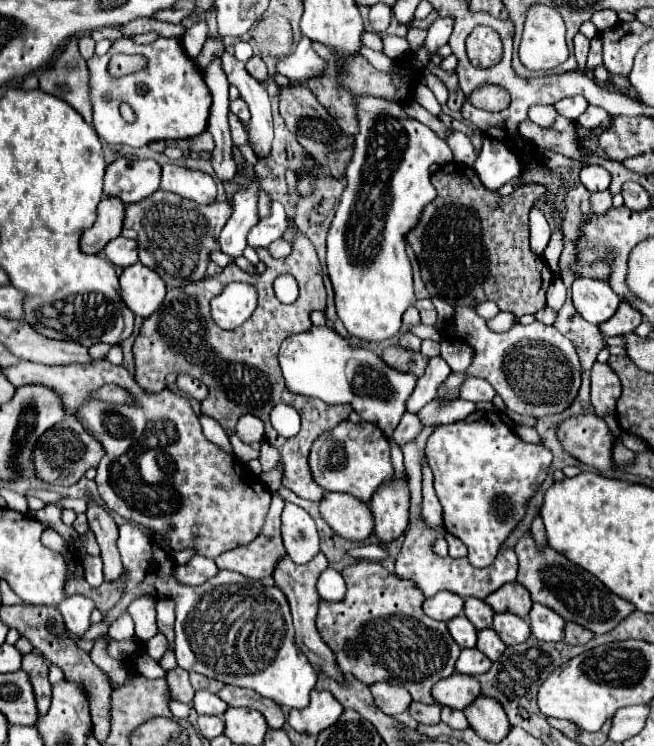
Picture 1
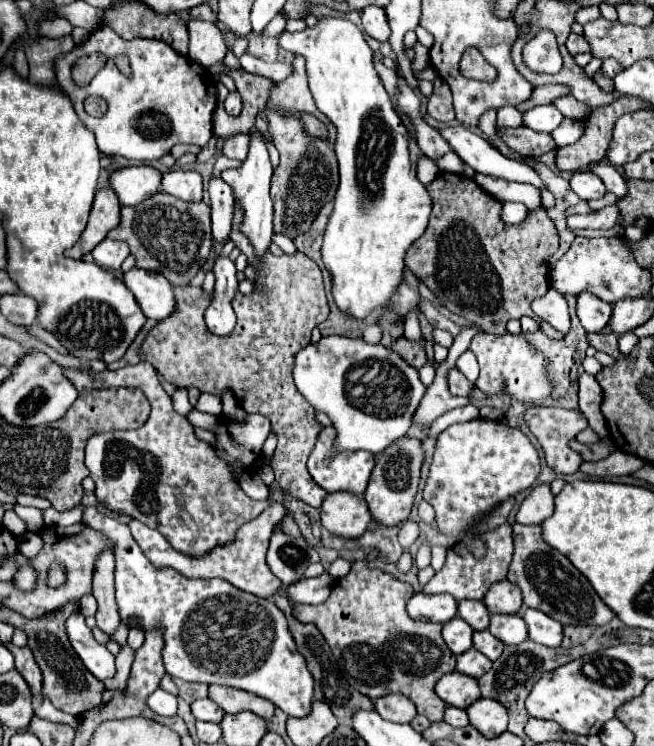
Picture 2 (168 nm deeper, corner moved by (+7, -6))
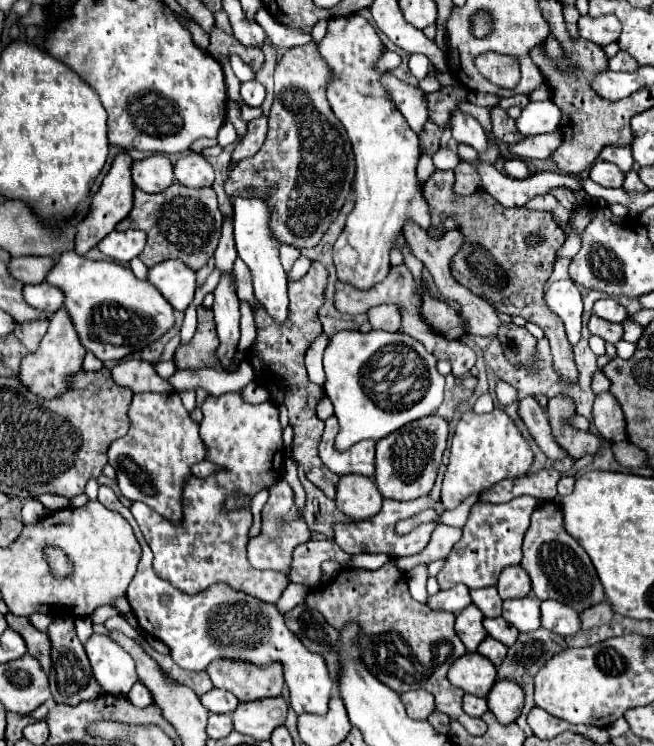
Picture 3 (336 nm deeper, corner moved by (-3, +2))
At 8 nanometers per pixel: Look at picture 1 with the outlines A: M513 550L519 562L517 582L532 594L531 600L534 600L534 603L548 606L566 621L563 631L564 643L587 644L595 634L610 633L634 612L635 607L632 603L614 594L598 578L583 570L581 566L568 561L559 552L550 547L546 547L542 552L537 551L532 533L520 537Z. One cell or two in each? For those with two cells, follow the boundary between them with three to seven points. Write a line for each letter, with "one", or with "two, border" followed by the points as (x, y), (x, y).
A: two, border (566, 621), (575, 621), (594, 634)

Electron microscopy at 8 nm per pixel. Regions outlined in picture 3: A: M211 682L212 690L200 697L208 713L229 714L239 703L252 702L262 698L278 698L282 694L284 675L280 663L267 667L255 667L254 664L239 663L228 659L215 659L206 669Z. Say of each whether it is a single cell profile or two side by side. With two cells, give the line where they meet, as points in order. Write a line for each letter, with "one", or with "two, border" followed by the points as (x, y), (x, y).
A: two, border (213, 687), (228, 690), (240, 702)

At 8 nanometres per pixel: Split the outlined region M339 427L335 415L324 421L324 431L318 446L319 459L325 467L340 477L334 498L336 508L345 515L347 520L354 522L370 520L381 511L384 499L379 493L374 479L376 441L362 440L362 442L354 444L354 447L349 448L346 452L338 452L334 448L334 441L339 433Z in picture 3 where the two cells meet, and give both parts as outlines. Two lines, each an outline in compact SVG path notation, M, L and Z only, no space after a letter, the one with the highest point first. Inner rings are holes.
M335 415L324 421L324 431L318 446L321 462L339 477L348 474L374 477L376 441L362 440L346 452L338 452L334 448L334 441L339 433L339 427Z
M348 474L340 477L334 502L347 520L370 520L381 511L383 497L374 477Z

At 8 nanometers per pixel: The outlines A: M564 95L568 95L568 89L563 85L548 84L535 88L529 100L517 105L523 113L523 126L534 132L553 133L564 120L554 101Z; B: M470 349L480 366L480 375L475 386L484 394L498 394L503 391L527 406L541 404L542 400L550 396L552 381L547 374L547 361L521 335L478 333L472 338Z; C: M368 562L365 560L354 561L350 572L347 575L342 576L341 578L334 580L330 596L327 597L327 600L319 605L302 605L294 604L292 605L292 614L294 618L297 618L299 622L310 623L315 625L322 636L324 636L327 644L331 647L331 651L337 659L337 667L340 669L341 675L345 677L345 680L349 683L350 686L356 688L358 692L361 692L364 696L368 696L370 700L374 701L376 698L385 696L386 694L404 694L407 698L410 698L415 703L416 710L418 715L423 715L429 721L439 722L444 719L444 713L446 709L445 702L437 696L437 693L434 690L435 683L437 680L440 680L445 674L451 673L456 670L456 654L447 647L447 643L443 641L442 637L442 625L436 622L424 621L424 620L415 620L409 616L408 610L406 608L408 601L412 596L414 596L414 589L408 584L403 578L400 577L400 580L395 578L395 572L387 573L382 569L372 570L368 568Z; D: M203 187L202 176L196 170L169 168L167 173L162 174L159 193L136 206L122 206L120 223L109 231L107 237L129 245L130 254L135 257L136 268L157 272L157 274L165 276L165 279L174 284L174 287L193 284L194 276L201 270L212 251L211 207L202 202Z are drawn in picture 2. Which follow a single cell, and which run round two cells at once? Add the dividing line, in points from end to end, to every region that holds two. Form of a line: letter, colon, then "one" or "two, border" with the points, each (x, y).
A: two, border (553, 103), (538, 104), (523, 113)
B: one
C: one
D: two, border (160, 191), (185, 201), (201, 201)

